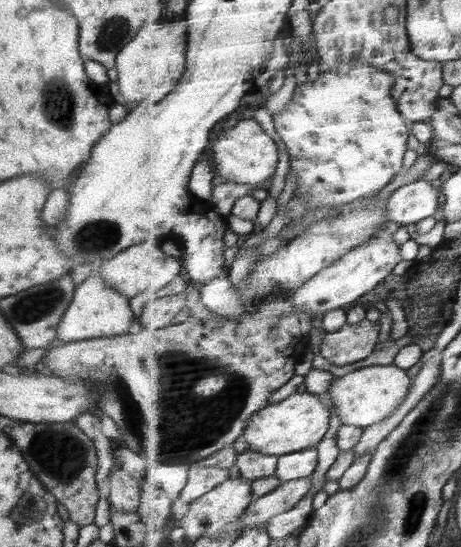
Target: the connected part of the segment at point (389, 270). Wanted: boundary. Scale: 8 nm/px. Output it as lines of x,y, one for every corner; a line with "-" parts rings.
386,234
364,242
364,246
358,246
356,250
348,252
344,258
340,259
340,262
332,264
330,268
300,287
293,294
294,306
306,314
315,316
356,302
360,296
368,294
376,286
380,286
380,282
384,282
396,270
396,266
404,260
400,254
400,246
396,240

